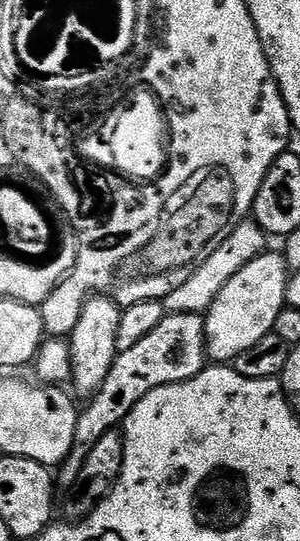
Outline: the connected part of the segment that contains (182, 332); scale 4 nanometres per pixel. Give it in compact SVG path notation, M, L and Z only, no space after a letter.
M168 313L167 318L151 334L136 343L130 351L116 353L115 362L105 379L105 383L86 402L87 406L79 409L77 431L69 455L54 470L53 480L60 490L66 491L77 483L81 476L81 467L89 459L89 451L97 447L101 435L110 429L119 429L127 416L157 387L181 383L193 379L206 369L209 364L207 356L206 320L198 313Z

